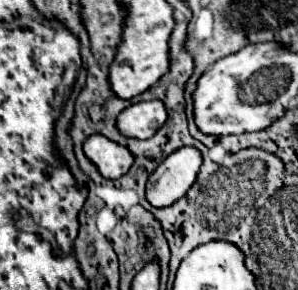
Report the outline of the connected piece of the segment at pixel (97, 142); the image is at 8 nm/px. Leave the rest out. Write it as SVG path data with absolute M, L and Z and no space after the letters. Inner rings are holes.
M103 135L87 137L83 143L83 153L97 167L97 171L111 181L125 175L129 171L129 165L133 165L133 155L129 149L109 141Z

